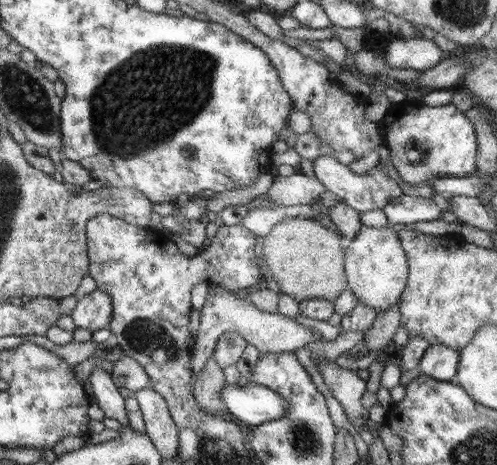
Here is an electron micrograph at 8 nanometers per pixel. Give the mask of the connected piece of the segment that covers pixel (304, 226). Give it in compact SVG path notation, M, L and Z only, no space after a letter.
M296 217L279 222L262 240L262 256L269 267L273 285L299 303L315 298L334 302L346 288L342 239L312 218Z

